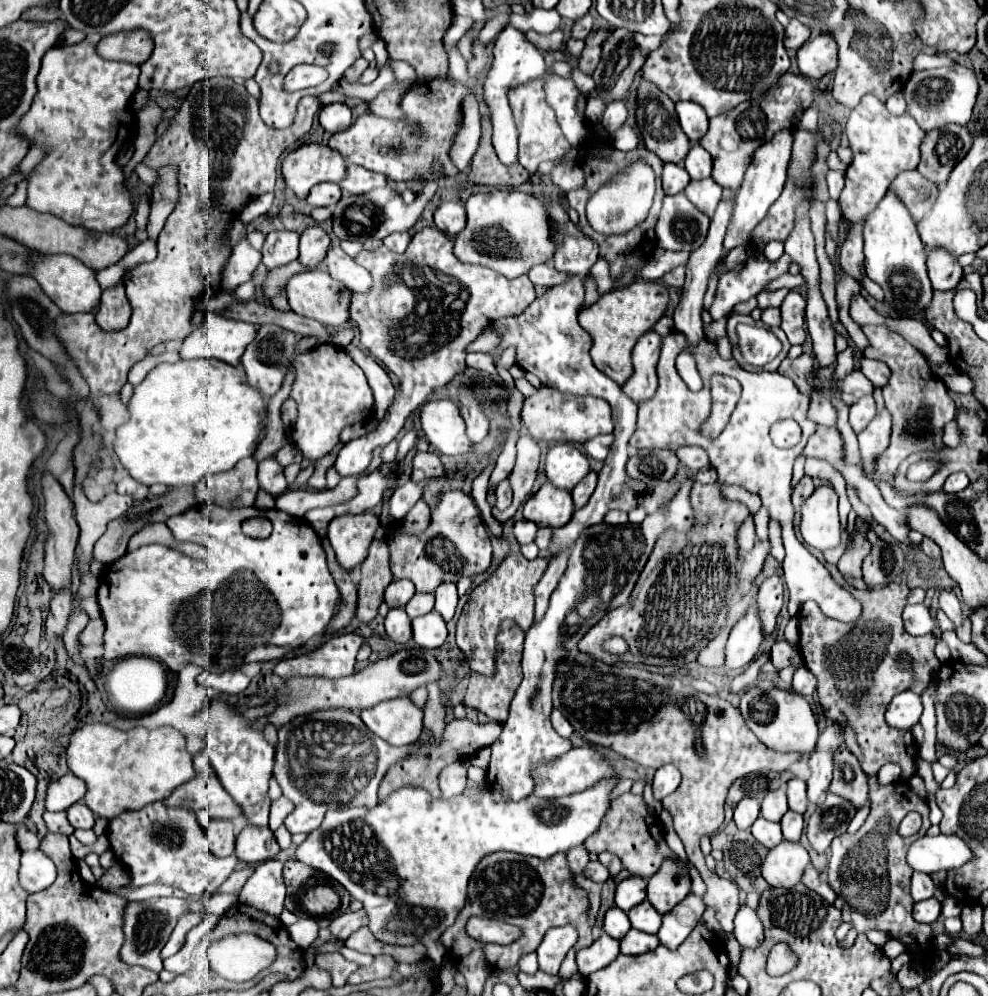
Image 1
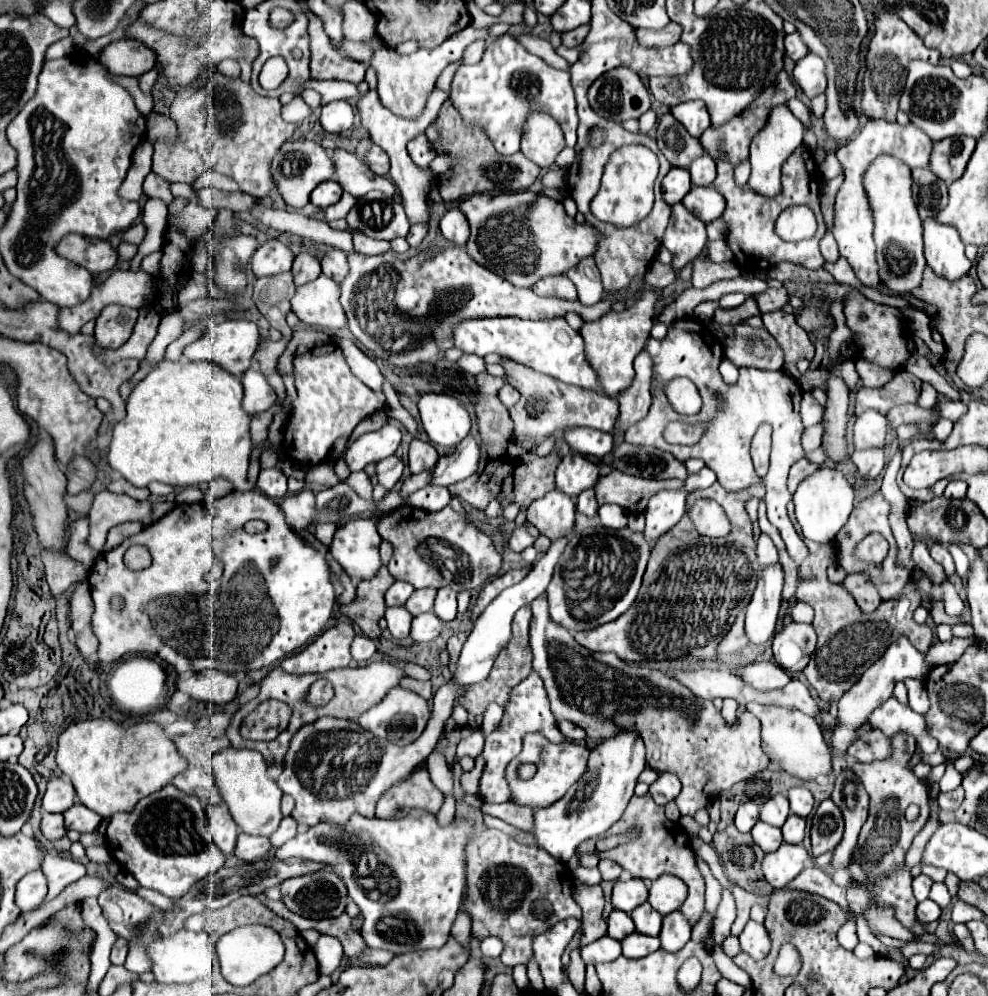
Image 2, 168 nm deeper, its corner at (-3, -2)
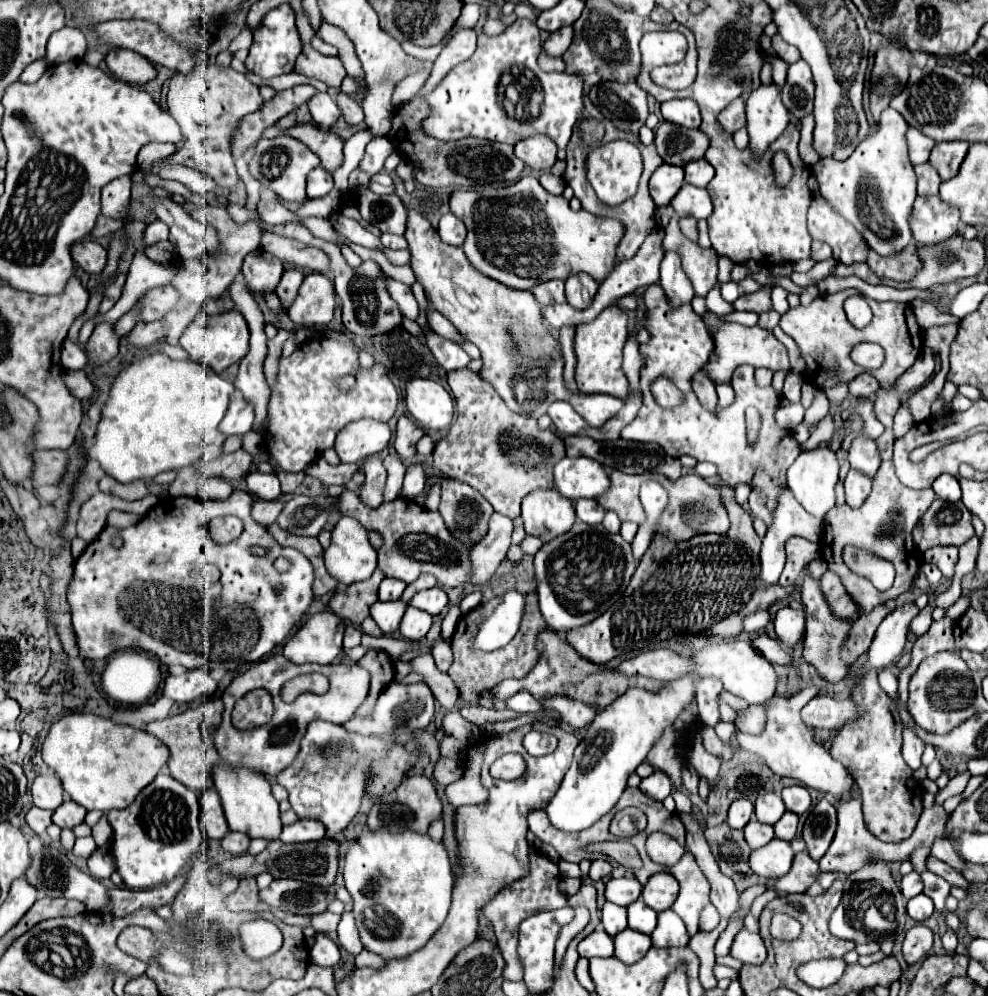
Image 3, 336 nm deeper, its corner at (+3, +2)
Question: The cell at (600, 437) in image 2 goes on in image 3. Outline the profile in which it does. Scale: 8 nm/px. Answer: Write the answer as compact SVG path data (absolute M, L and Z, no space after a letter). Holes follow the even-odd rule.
M556 401L550 409L548 415L558 431L558 435L562 437L570 437L570 435L582 435L582 431L588 427L588 423L572 409L570 403L564 401Z

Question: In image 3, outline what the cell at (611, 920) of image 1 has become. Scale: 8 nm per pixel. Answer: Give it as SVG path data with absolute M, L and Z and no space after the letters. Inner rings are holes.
M604 903L604 907L602 907L602 927L610 937L624 931L628 927L626 925L626 907Z

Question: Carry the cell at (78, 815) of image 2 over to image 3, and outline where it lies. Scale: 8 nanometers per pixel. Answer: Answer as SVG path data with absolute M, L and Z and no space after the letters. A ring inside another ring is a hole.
M66 799L66 801L54 811L52 821L54 821L58 827L62 827L62 829L72 829L72 827L76 827L76 825L80 825L80 823L84 821L86 813L88 813L88 811L86 811L84 807L80 807L80 805L74 803L72 799Z

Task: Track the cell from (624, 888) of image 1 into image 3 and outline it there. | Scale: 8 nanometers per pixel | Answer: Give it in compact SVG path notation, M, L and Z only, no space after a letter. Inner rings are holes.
M626 875L622 879L610 879L606 883L606 901L628 907L630 903L634 903L642 893L642 885L638 883L638 879L634 875Z

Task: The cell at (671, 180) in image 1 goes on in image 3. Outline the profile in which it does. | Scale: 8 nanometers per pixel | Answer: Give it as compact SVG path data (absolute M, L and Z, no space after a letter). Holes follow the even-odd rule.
M662 163L650 177L650 195L658 207L670 205L672 197L684 185L684 169Z

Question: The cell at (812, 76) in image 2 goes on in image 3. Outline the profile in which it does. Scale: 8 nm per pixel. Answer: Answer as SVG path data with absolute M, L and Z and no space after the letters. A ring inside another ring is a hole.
M800 59L788 67L788 79L782 89L782 101L796 119L812 113L814 79L812 79L812 71L804 59Z

